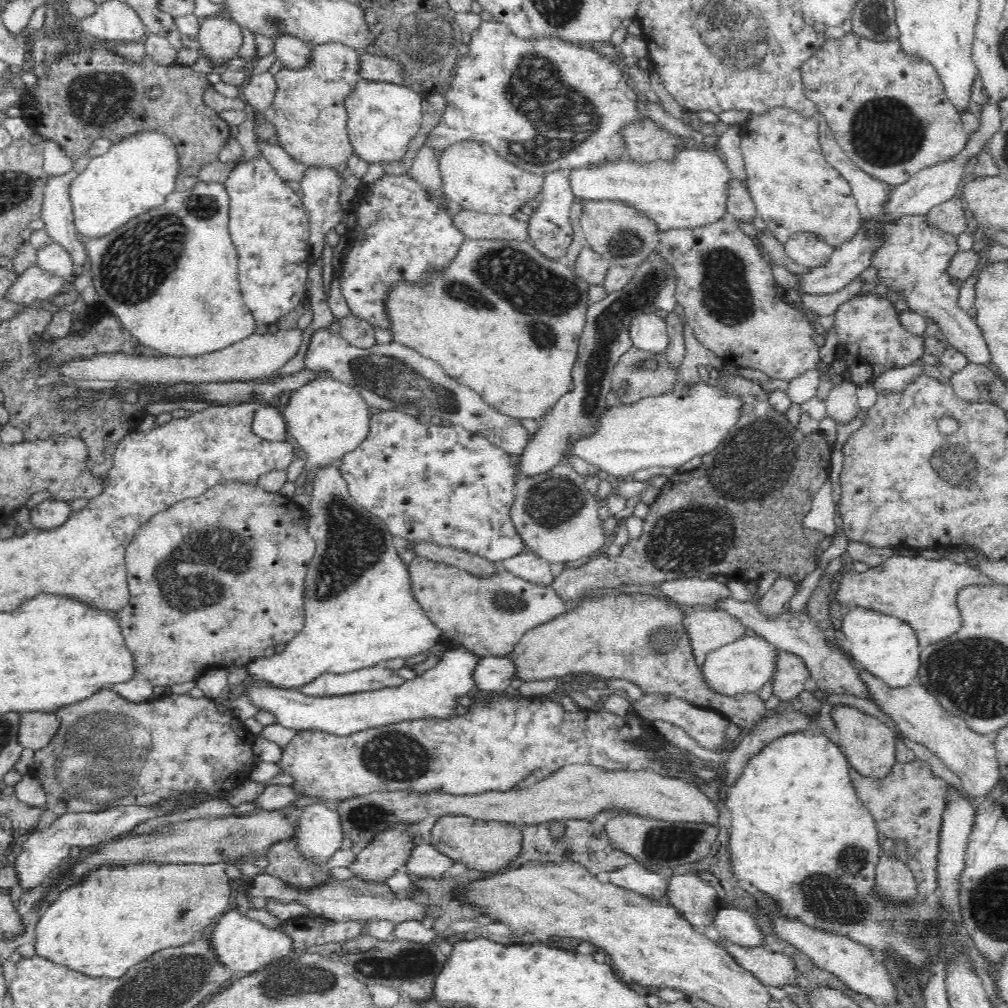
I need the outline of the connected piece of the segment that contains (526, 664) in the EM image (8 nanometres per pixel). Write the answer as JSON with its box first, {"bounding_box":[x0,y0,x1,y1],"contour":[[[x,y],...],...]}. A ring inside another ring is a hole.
{"bounding_box":[506,592,766,735],"contour":[[[607,592],[604,595],[589,595],[585,600],[572,605],[572,610],[565,615],[546,624],[540,624],[529,630],[513,646],[506,658],[513,666],[513,676],[518,680],[530,682],[530,680],[548,680],[558,678],[572,673],[592,673],[599,679],[626,679],[638,689],[646,693],[668,693],[682,700],[688,701],[691,705],[704,709],[715,709],[730,722],[741,729],[741,735],[749,733],[755,726],[764,719],[766,707],[757,693],[748,694],[750,698],[744,700],[740,693],[735,695],[722,694],[712,689],[701,667],[696,666],[693,656],[681,628],[681,618],[684,616],[679,605],[668,602],[661,596],[644,592],[627,594]]]}

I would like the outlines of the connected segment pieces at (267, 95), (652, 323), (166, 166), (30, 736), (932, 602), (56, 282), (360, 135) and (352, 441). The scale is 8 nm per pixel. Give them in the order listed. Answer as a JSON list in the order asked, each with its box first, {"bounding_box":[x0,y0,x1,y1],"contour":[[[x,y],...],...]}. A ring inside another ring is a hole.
[{"bounding_box":[242,72,276,111],"contour":[[[270,72],[249,75],[242,89],[242,100],[246,100],[249,111],[263,111],[274,98],[276,90],[274,77]]]},{"bounding_box":[629,312,669,353],"contour":[[[645,312],[630,319],[629,335],[633,345],[643,351],[661,353],[669,343],[667,324],[656,312]]]},{"bounding_box":[69,130,180,239],"contour":[[[145,130],[136,131],[112,142],[112,146],[105,154],[94,158],[86,158],[79,168],[78,175],[69,186],[69,199],[73,211],[75,227],[82,239],[101,237],[114,230],[116,226],[124,224],[136,214],[150,210],[154,206],[162,206],[166,196],[174,191],[180,168],[180,155],[174,141],[164,133]]]},{"bounding_box":[18,711,61,751],"contour":[[[56,711],[21,712],[18,728],[18,741],[24,748],[39,751],[50,744],[58,734],[61,717]]]},{"bounding_box":[831,554,996,648],"contour":[[[916,554],[915,556],[888,556],[886,560],[882,560],[882,564],[868,568],[868,570],[862,570],[862,572],[856,572],[855,569],[849,565],[844,568],[844,574],[837,574],[837,578],[838,584],[836,584],[836,588],[834,588],[834,594],[831,594],[831,599],[834,600],[836,604],[850,606],[850,608],[866,608],[903,620],[906,624],[910,625],[910,628],[914,631],[921,648],[942,640],[959,629],[961,620],[955,603],[955,592],[959,588],[969,587],[970,584],[996,583],[972,562],[968,561],[959,564],[947,557],[935,560],[925,558],[920,554]]]},{"bounding_box":[5,264,66,303],"contour":[[[36,264],[26,268],[24,273],[18,276],[5,298],[22,303],[40,299],[47,302],[60,292],[59,290],[65,282],[66,278],[52,275],[50,271]]]},{"bounding_box":[346,81,423,164],"contour":[[[358,81],[346,102],[347,137],[360,160],[368,164],[386,164],[400,162],[406,154],[408,142],[420,130],[423,119],[421,95],[416,94],[407,84]]]},{"bounding_box":[281,375,372,470],"contour":[[[321,375],[312,377],[303,385],[291,389],[288,394],[290,398],[288,398],[288,404],[284,406],[281,416],[285,419],[291,441],[306,451],[306,455],[308,455],[307,468],[312,470],[323,465],[339,463],[342,455],[358,446],[366,438],[372,410],[366,405],[359,392],[356,392],[349,384],[331,376]]]}]

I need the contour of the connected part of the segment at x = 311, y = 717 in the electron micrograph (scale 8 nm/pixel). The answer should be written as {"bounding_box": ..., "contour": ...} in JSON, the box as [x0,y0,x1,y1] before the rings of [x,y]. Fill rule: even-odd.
{"bounding_box":[243,647,478,736],"contour":[[[460,647],[439,650],[439,661],[414,679],[405,680],[399,686],[382,690],[361,692],[346,696],[316,698],[304,696],[299,690],[283,690],[266,687],[263,684],[246,683],[243,692],[260,709],[273,712],[278,723],[298,731],[326,731],[334,736],[346,736],[362,729],[379,727],[384,724],[399,723],[416,719],[450,720],[461,714],[458,698],[470,694],[474,689],[471,672],[478,656]],[[456,708],[460,708],[456,714]]]}

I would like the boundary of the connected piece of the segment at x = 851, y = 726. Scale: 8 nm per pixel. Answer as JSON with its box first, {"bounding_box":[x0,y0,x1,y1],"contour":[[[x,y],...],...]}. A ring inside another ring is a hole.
{"bounding_box":[827,704,895,776],"contour":[[[846,704],[832,705],[827,714],[838,731],[837,746],[845,754],[850,767],[862,776],[884,776],[895,760],[895,739],[892,730],[872,714],[867,714]]]}

